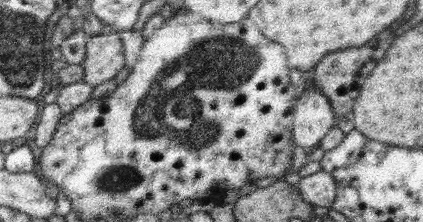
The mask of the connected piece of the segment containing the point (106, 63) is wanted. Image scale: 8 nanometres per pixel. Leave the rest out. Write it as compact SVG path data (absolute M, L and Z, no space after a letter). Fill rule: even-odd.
M118 33L88 38L83 81L96 86L116 79L116 75L126 67L124 51L126 47Z

